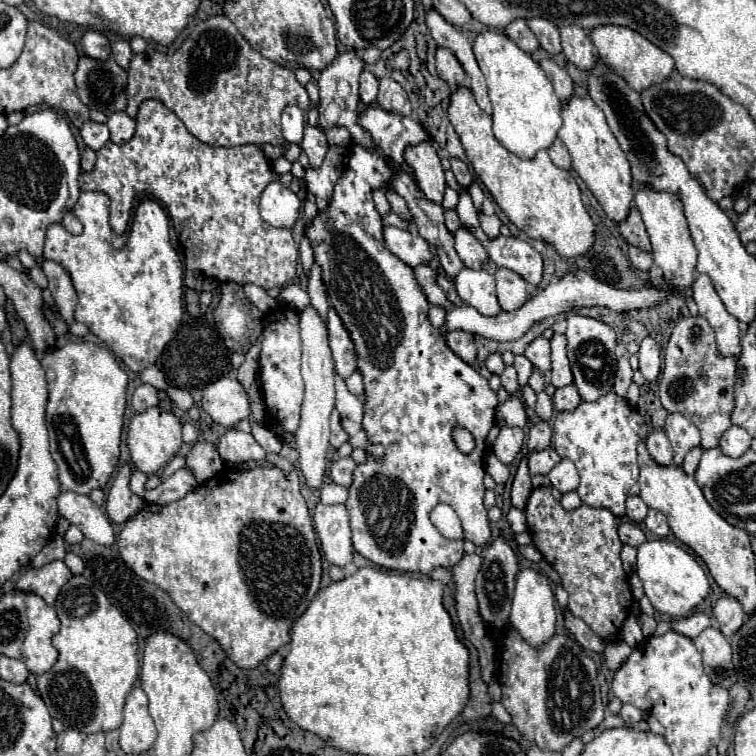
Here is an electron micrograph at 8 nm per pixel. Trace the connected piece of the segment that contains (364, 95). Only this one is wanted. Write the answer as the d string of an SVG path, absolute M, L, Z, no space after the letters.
M364 70L360 76L360 100L362 104L370 106L376 104L376 96L378 96L378 78Z

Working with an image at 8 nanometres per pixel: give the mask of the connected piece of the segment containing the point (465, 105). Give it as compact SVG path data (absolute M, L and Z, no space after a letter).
M458 88L452 94L450 122L458 132L466 156L474 166L478 178L486 184L508 220L524 230L530 238L548 242L564 258L586 256L596 240L596 224L586 212L580 196L580 188L572 174L552 164L546 150L540 150L534 160L522 160L508 152L492 134L492 118L478 108L468 88Z

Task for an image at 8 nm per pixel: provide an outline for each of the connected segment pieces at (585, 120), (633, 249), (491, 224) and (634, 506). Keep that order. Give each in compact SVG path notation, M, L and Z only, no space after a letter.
M572 94L562 106L562 118L564 124L558 132L558 138L566 144L572 154L572 168L586 182L590 192L598 198L606 216L614 222L622 222L628 216L628 208L634 198L634 190L630 186L630 164L622 154L622 148L618 146L614 134L610 132L602 110L598 110L598 106L594 106L588 96L582 98Z
M630 246L628 250L628 256L630 256L630 262L638 268L638 270L650 270L652 266L652 254L638 248L638 246Z
M480 212L478 218L480 218L480 228L482 228L490 238L496 238L496 236L500 234L500 226L502 226L502 222L500 222L500 218L498 218L496 214L488 216L488 214Z
M630 496L626 500L626 516L632 522L642 522L646 518L646 512L648 512L648 506L644 504L644 500L640 496Z

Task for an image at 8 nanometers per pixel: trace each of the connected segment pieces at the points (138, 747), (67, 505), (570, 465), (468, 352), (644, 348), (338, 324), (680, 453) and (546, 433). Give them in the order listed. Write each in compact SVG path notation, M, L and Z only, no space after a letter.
M140 686L132 688L124 706L124 722L120 726L120 746L126 754L140 754L152 748L156 726L148 712L148 698Z
M62 492L58 496L58 512L70 522L80 526L86 538L110 546L116 536L110 518L88 498L76 492Z
M562 458L558 462L558 466L554 466L548 474L550 482L554 488L558 488L562 494L576 490L578 488L578 470L574 466L574 462L570 462L568 458Z
M460 330L448 332L446 334L446 344L466 364L470 364L470 366L476 364L476 344L474 344L472 334L466 334L466 332L460 332Z
M650 336L640 342L638 360L640 360L640 372L646 378L646 382L656 382L660 376L662 360L660 360L660 348Z
M334 308L328 310L328 334L332 356L336 362L336 372L342 378L348 378L352 372L356 372L356 346L346 326L342 326L342 320L338 318Z
M670 414L666 418L666 426L664 426L664 432L674 448L674 466L682 466L682 460L684 456L700 446L700 432L698 428L682 414Z
M538 422L530 428L530 436L528 436L528 450L544 450L550 446L550 438L552 438L552 430L548 422Z

